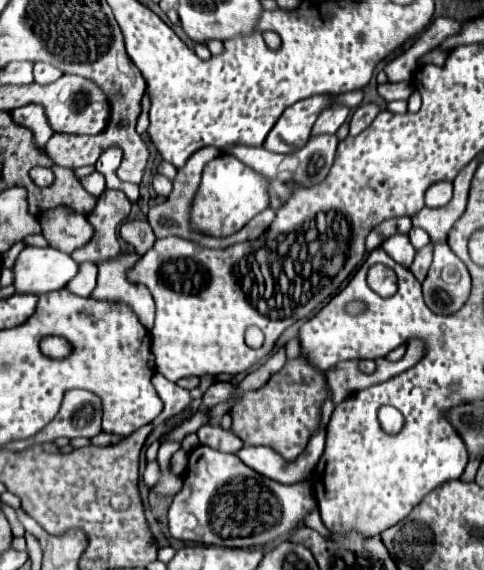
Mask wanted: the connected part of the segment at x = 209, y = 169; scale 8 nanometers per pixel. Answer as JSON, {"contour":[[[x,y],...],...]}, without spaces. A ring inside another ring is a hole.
{"contour":[[[219,155],[205,165],[201,189],[193,201],[193,229],[205,235],[225,237],[239,231],[249,219],[259,215],[269,205],[269,179],[251,167],[243,165],[233,155]]]}

